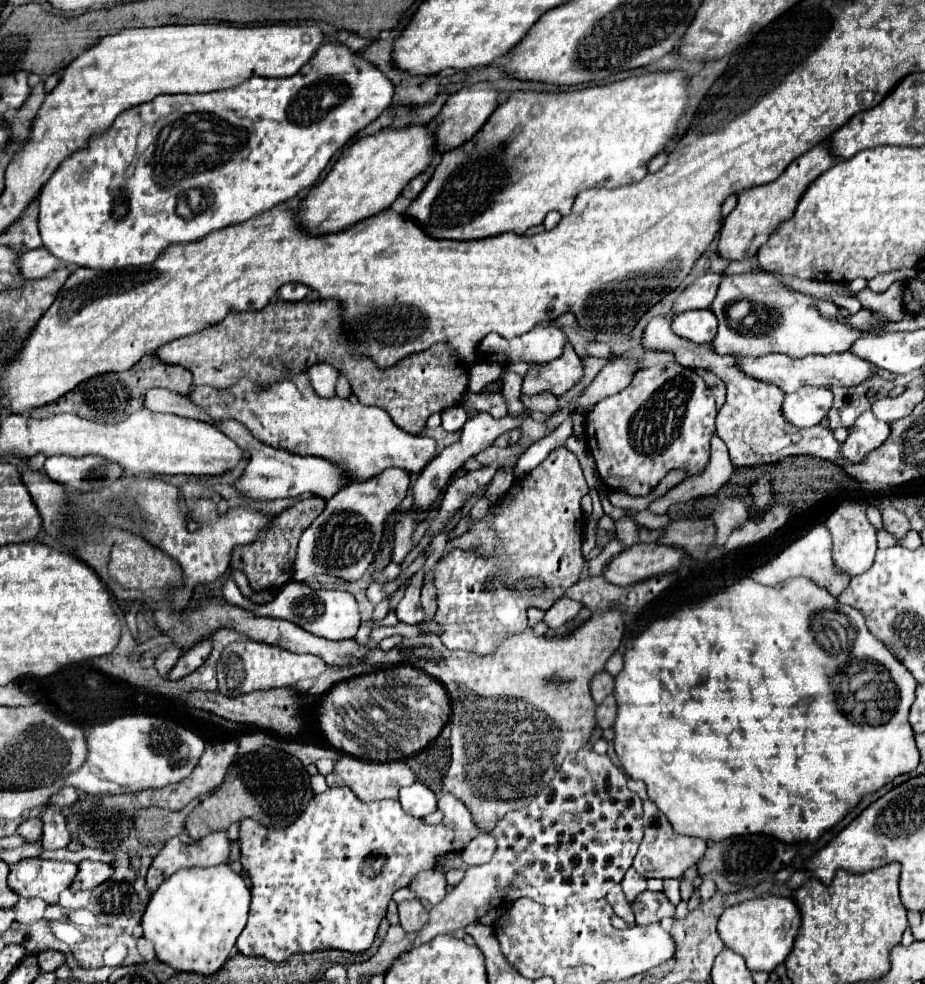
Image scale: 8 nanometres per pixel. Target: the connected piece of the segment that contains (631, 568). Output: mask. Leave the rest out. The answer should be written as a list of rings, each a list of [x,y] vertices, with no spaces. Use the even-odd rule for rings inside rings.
[[[638,543],[614,555],[606,563],[602,575],[610,583],[626,587],[654,575],[676,571],[682,557],[684,557],[682,549],[658,543]]]

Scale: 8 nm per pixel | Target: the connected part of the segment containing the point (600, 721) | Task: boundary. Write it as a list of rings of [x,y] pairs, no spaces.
[[[608,695],[602,701],[602,705],[596,707],[596,725],[600,729],[608,729],[608,727],[612,727],[614,719],[616,719],[616,699],[614,699],[614,695]]]

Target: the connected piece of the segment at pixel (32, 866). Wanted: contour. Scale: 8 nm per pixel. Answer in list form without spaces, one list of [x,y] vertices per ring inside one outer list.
[[[34,857],[10,867],[8,887],[20,897],[40,897],[46,903],[58,903],[58,895],[74,881],[76,871],[76,863]]]

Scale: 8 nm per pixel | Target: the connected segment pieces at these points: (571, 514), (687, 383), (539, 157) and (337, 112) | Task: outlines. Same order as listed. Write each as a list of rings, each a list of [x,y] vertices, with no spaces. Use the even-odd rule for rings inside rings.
[[[566,447],[554,449],[534,471],[524,475],[520,483],[512,487],[514,499],[506,509],[494,515],[492,527],[502,537],[502,547],[496,551],[492,559],[482,559],[472,551],[452,549],[444,553],[442,559],[434,565],[434,579],[438,591],[438,611],[434,621],[444,627],[440,635],[442,643],[448,649],[464,649],[474,651],[478,655],[488,655],[498,645],[498,639],[508,633],[520,633],[528,625],[528,609],[550,609],[564,591],[578,581],[578,575],[584,567],[584,559],[580,553],[582,547],[582,531],[584,531],[584,515],[580,509],[580,499],[588,493],[588,485],[582,473],[582,467],[574,453]]]
[[[664,361],[652,367],[640,367],[626,389],[598,401],[598,405],[586,415],[588,449],[596,461],[600,479],[610,489],[620,489],[630,495],[648,495],[672,469],[686,467],[690,475],[696,475],[706,467],[714,419],[716,403],[712,389],[704,379],[694,369],[686,369],[674,361]]]
[[[654,71],[654,73],[642,73],[642,75],[632,75],[628,79],[622,81],[614,81],[614,83],[606,83],[606,85],[590,85],[584,89],[574,89],[574,91],[514,91],[508,101],[504,101],[502,105],[498,105],[498,109],[490,115],[490,119],[484,123],[484,127],[464,145],[460,145],[458,149],[446,151],[442,153],[440,163],[434,169],[432,179],[428,181],[426,189],[418,195],[418,199],[412,201],[412,205],[406,209],[406,215],[412,217],[414,221],[420,223],[420,227],[436,239],[462,239],[462,241],[470,241],[470,239],[484,239],[484,237],[494,237],[506,231],[514,231],[518,235],[526,233],[526,229],[540,225],[546,217],[548,211],[558,211],[562,215],[568,215],[572,209],[572,203],[576,199],[576,195],[584,189],[590,187],[606,187],[606,189],[614,189],[614,187],[622,187],[622,185],[630,185],[634,181],[640,181],[648,171],[646,165],[652,157],[656,157],[658,153],[662,153],[666,149],[666,145],[676,137],[676,125],[680,123],[680,119],[686,113],[686,105],[688,105],[688,89],[690,79],[682,73],[682,71]]]
[[[324,43],[316,55],[312,57],[312,61],[306,65],[306,75],[292,75],[292,77],[284,77],[284,79],[266,79],[266,77],[250,77],[244,83],[230,87],[230,89],[220,89],[220,91],[210,91],[210,93],[198,93],[198,95],[158,95],[156,99],[136,105],[132,109],[126,109],[124,113],[120,113],[116,117],[116,121],[102,133],[96,133],[96,137],[92,137],[88,141],[86,147],[78,149],[74,155],[70,155],[56,171],[54,175],[48,179],[48,183],[42,187],[40,191],[40,217],[38,217],[38,229],[40,229],[40,237],[44,247],[58,257],[60,261],[68,263],[68,265],[78,265],[78,267],[90,267],[90,269],[124,269],[130,265],[144,265],[144,263],[152,263],[158,253],[162,249],[166,249],[170,243],[184,243],[184,241],[198,241],[204,235],[208,235],[214,229],[226,227],[226,225],[234,225],[240,221],[246,221],[250,217],[254,217],[256,213],[268,211],[270,207],[288,201],[290,197],[294,197],[298,191],[312,187],[318,179],[318,175],[324,171],[324,167],[330,163],[332,155],[336,151],[340,151],[344,147],[344,143],[354,137],[358,131],[362,131],[366,125],[370,125],[384,109],[390,107],[390,101],[394,97],[394,83],[390,79],[386,79],[386,75],[382,71],[378,71],[376,65],[370,65],[370,61],[362,59],[358,53],[354,53],[348,45],[342,43]],[[176,129],[184,129],[190,131],[184,133],[180,137],[180,143],[176,141]]]

